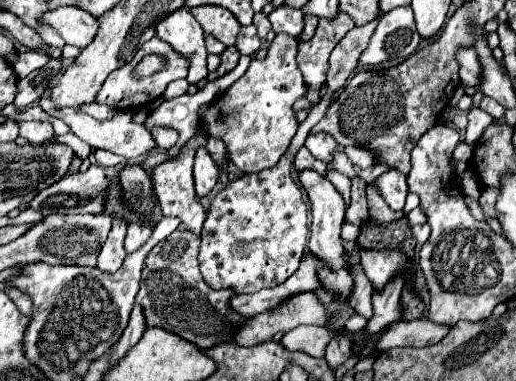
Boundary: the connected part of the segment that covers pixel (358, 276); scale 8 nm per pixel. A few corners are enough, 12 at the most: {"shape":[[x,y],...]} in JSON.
{"shape":[[357,240],[343,241],[352,255],[354,286],[348,304],[357,314],[373,316],[374,289],[360,266]]}

